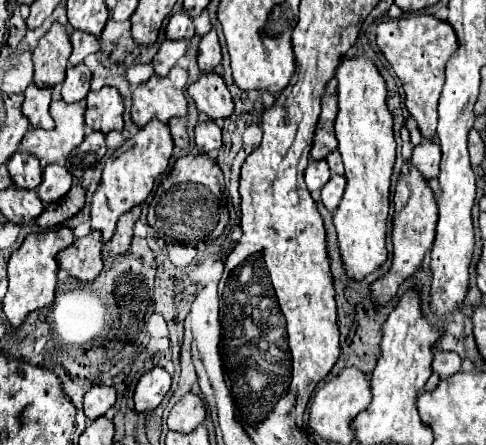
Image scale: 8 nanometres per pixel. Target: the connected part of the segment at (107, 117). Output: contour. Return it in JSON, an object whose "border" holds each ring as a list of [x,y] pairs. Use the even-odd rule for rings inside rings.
{"border":[[[104,86],[98,92],[90,92],[86,98],[86,124],[92,130],[108,134],[110,130],[122,132],[124,128],[124,102],[116,88]]]}

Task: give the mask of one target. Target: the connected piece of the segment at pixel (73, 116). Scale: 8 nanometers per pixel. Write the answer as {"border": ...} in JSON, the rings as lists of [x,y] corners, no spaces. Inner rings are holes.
{"border":[[[56,100],[50,104],[50,114],[56,122],[56,126],[52,130],[42,130],[42,128],[30,128],[24,138],[22,138],[22,146],[26,152],[34,154],[42,166],[48,166],[48,164],[62,164],[68,154],[82,144],[84,140],[84,106],[80,102],[74,102],[74,104],[66,104],[64,100]]]}

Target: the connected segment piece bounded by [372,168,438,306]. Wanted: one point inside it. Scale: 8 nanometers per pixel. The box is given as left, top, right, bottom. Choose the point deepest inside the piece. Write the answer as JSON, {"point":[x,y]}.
{"point":[415,213]}

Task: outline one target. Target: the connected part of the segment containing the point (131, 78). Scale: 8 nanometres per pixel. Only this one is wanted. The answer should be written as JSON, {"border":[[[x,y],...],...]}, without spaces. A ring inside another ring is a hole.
{"border":[[[136,64],[136,66],[132,66],[132,68],[126,70],[126,80],[128,80],[132,86],[138,86],[138,84],[146,82],[152,74],[154,74],[154,70],[152,70],[150,64]]]}

